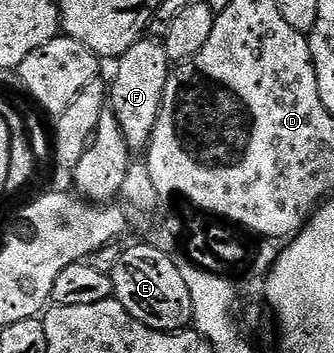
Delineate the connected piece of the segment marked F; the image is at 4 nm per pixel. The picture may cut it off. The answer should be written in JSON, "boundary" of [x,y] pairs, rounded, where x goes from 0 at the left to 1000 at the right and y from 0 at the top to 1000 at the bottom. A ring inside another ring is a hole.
{"boundary":[[[422,110],[362,156],[344,176],[347,210],[329,227],[329,314],[365,360],[386,425],[440,425],[473,326],[485,314],[485,269],[497,269],[497,235],[509,176],[488,113]]]}

